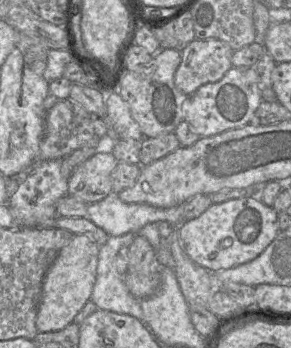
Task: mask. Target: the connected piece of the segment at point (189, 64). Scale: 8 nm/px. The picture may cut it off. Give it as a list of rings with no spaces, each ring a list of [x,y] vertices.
[[[219,39],[193,40],[181,51],[175,86],[184,94],[192,95],[202,85],[218,82],[232,68],[233,53]]]

